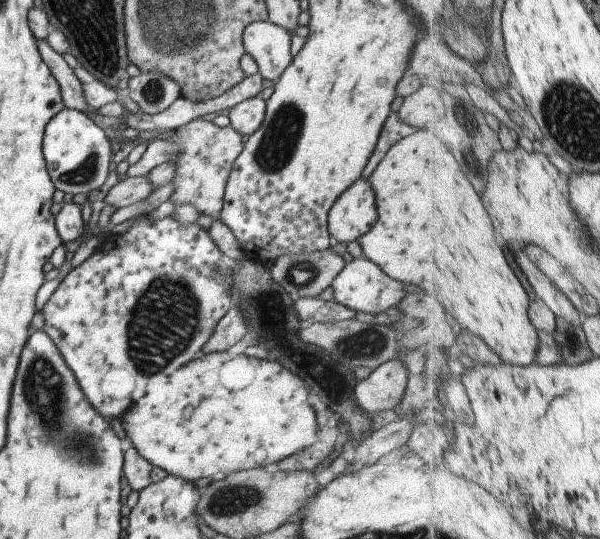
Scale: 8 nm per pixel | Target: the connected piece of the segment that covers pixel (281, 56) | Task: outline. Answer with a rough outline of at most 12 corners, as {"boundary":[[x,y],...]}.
{"boundary":[[269,20],[244,28],[245,53],[276,82],[292,63],[290,33]]}

